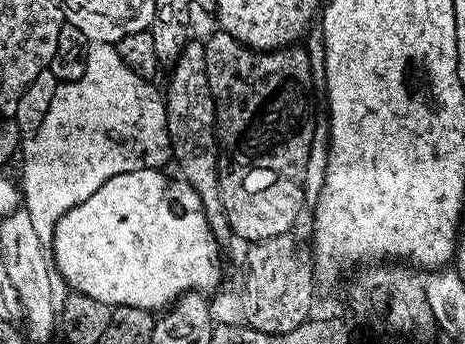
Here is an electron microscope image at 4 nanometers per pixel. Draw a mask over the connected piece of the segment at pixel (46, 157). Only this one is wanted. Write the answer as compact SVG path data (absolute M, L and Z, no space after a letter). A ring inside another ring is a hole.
M113 43L90 44L86 51L86 70L83 75L80 76L77 82L58 84L55 91L55 99L51 99L51 107L47 107L47 119L43 119L43 123L32 135L24 138L23 144L19 149L19 161L21 157L19 189L23 194L23 208L31 215L31 224L35 226L35 231L39 234L39 243L43 243L47 247L52 246L53 232L61 216L67 211L71 211L71 207L83 203L83 199L91 199L91 195L95 195L95 191L99 191L99 187L103 187L103 183L107 183L107 179L111 179L115 175L123 175L127 171L161 169L165 167L165 164L170 164L171 154L169 152L165 99L159 92L158 86L157 89L155 86L156 84L153 81L144 81L139 75L135 75L135 71L131 71L131 67L127 67L127 63L123 63L123 59L119 59L117 46Z

